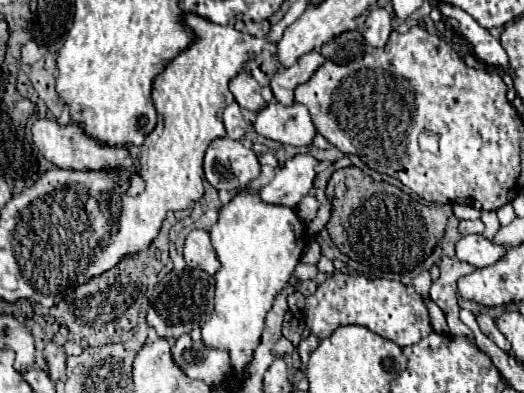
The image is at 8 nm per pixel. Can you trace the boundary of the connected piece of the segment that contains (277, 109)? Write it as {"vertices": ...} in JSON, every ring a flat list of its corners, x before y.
{"vertices":[[278,101,270,103,256,113,254,129,266,139,298,147,310,145,316,135,316,127,310,121,310,113,300,103,288,107]]}

